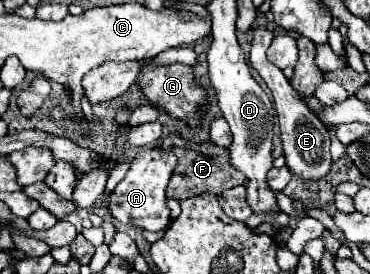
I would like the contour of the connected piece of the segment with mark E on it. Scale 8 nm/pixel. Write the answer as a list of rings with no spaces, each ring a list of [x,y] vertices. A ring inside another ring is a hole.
[[[257,26],[253,42],[251,42],[251,50],[249,50],[249,64],[257,70],[257,74],[265,80],[265,84],[273,92],[273,102],[275,102],[275,110],[279,116],[279,130],[281,130],[281,140],[283,140],[285,166],[291,170],[291,174],[299,176],[301,180],[315,182],[315,180],[325,178],[329,174],[329,168],[331,168],[329,132],[317,120],[317,116],[309,110],[309,106],[299,98],[299,94],[295,94],[295,90],[291,88],[291,84],[283,76],[283,72],[267,60],[265,52],[267,52],[271,40],[273,40],[273,32],[267,30],[265,26]]]

